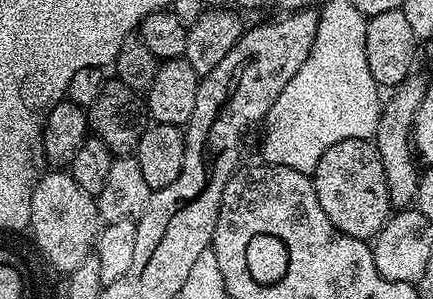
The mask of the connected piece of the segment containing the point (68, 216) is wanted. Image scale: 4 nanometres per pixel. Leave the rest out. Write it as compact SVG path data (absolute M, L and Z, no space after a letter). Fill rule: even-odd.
M53 170L34 196L34 226L42 248L58 266L70 268L84 256L94 234L94 208L90 200L74 186L74 177L64 170Z

